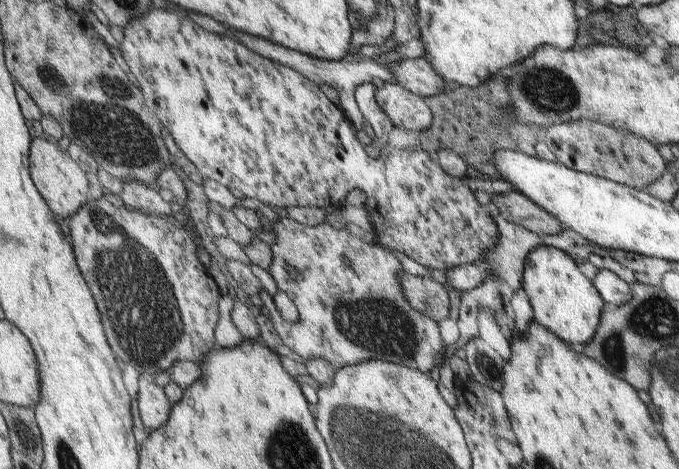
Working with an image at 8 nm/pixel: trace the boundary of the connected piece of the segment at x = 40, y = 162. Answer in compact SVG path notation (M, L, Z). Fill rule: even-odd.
M35 138L32 142L32 176L37 178L37 186L41 186L41 194L45 194L45 200L49 206L53 206L53 212L59 216L73 216L80 212L81 207L90 200L89 180L87 174L81 170L81 166L69 156L67 151L61 150L58 143L53 144L47 139Z

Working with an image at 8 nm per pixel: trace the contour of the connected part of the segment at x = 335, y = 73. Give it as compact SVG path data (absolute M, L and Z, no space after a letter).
M231 30L231 32L233 32L235 36L239 36L239 38L241 38L241 42L243 44L247 44L251 50L257 51L257 54L263 54L265 58L270 58L274 61L285 63L287 66L301 71L314 83L327 84L329 86L335 87L338 92L338 104L344 108L345 114L348 115L352 124L356 126L357 130L363 129L364 118L358 109L357 103L354 102L354 88L359 83L369 83L370 78L375 78L375 76L380 78L384 83L394 82L393 75L388 71L388 66L375 64L375 62L369 60L368 56L364 56L362 61L357 63L348 63L343 60L328 61L284 47L276 42L269 42L269 40L265 40L265 38L259 38L259 36L251 36L251 34L247 34L247 32L239 32L239 30Z

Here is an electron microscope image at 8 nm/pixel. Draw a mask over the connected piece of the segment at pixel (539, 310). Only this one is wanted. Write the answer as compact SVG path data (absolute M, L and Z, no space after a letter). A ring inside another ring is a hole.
M545 245L533 249L523 262L522 289L531 303L533 321L541 323L560 339L565 338L571 346L592 340L606 305L596 286L577 269L569 255Z

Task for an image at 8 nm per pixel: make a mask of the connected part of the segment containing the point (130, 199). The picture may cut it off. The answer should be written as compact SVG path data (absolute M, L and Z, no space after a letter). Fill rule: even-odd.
M137 179L125 181L121 199L128 208L137 209L146 214L168 216L168 203L161 198L159 191L152 191L149 186Z

